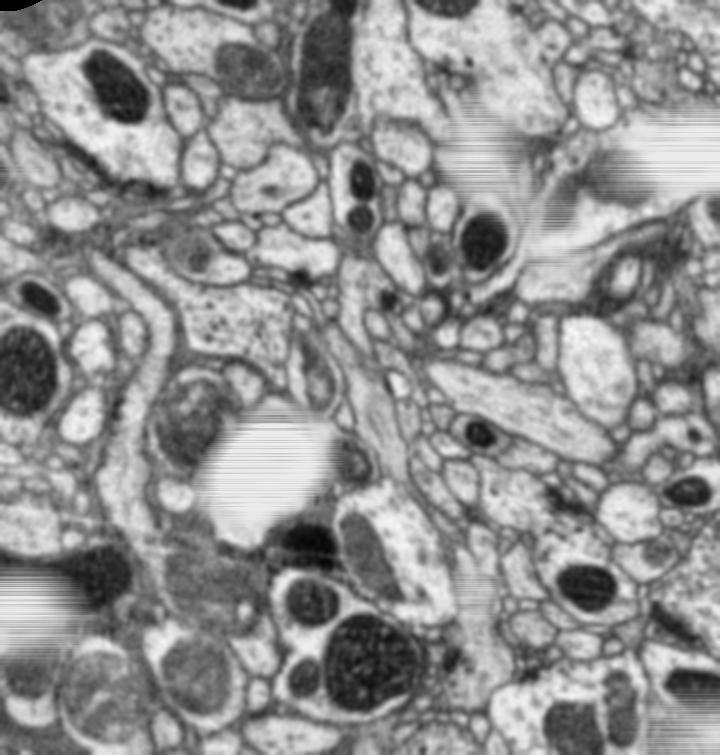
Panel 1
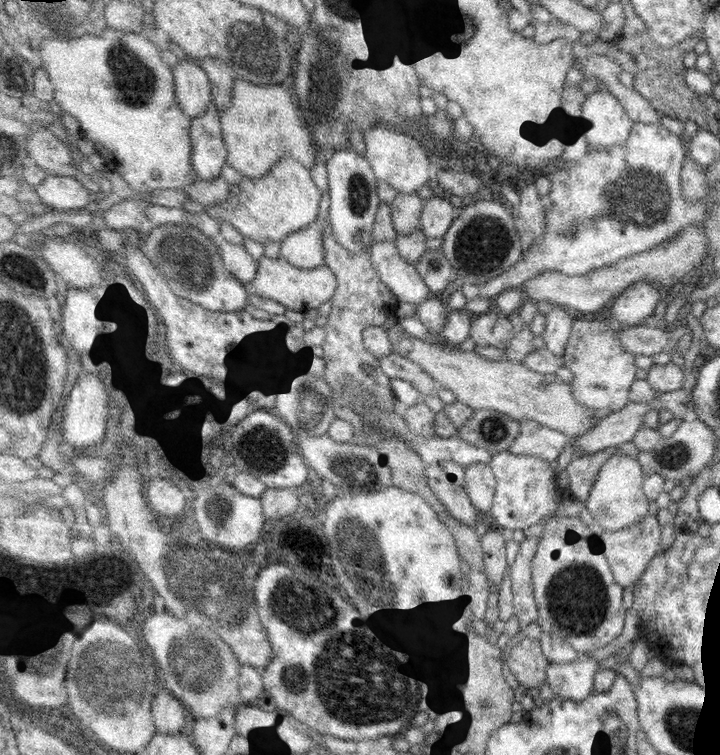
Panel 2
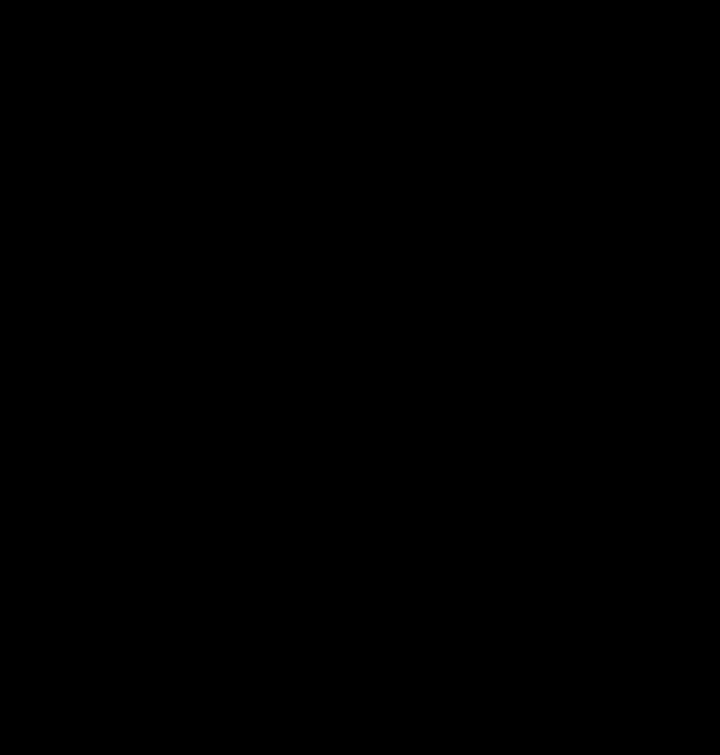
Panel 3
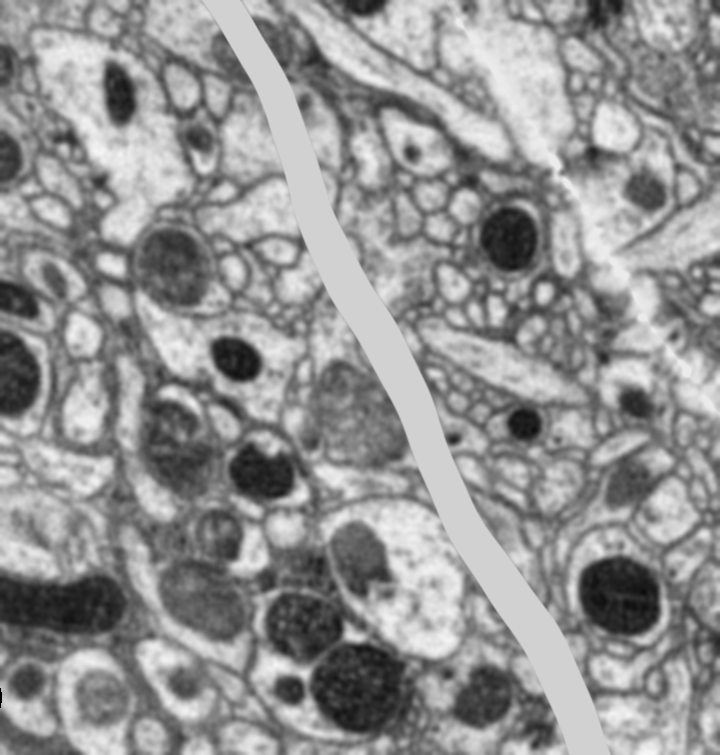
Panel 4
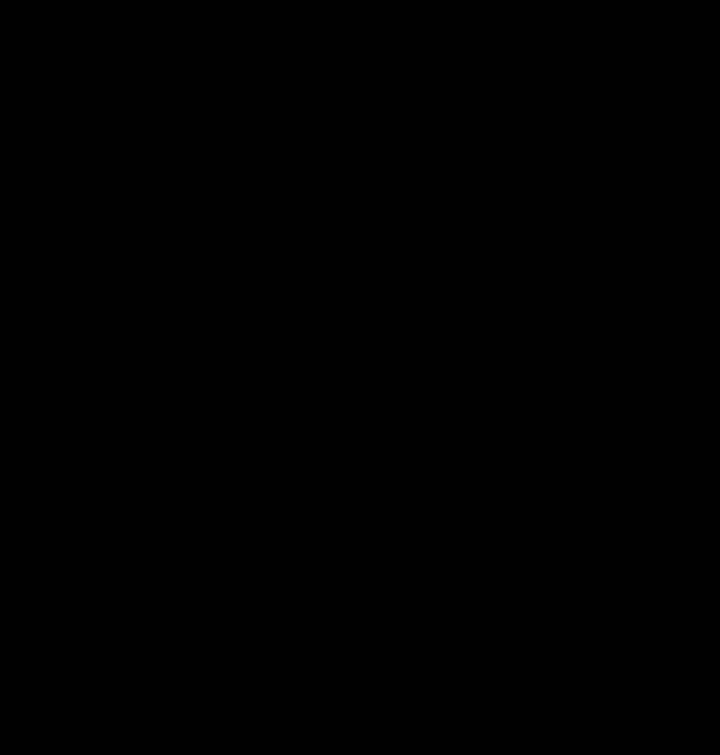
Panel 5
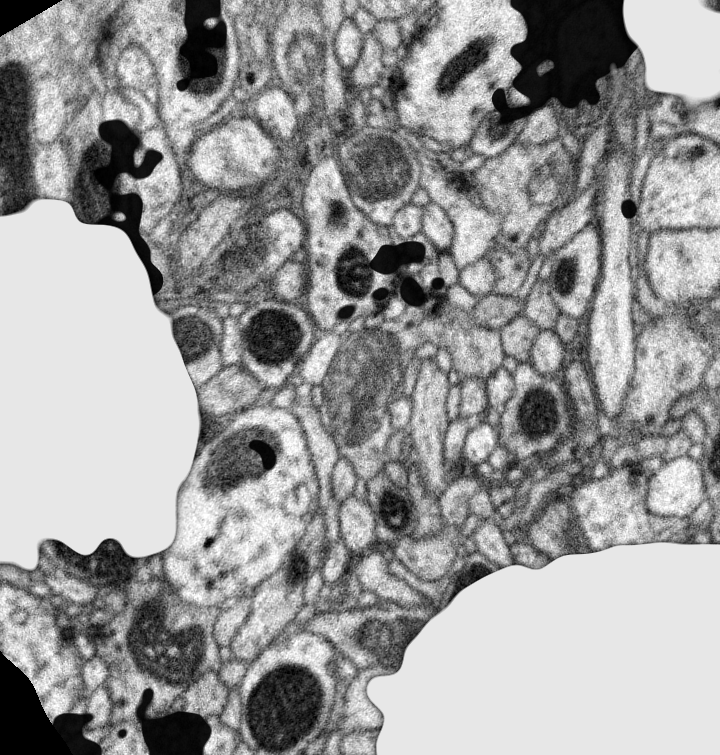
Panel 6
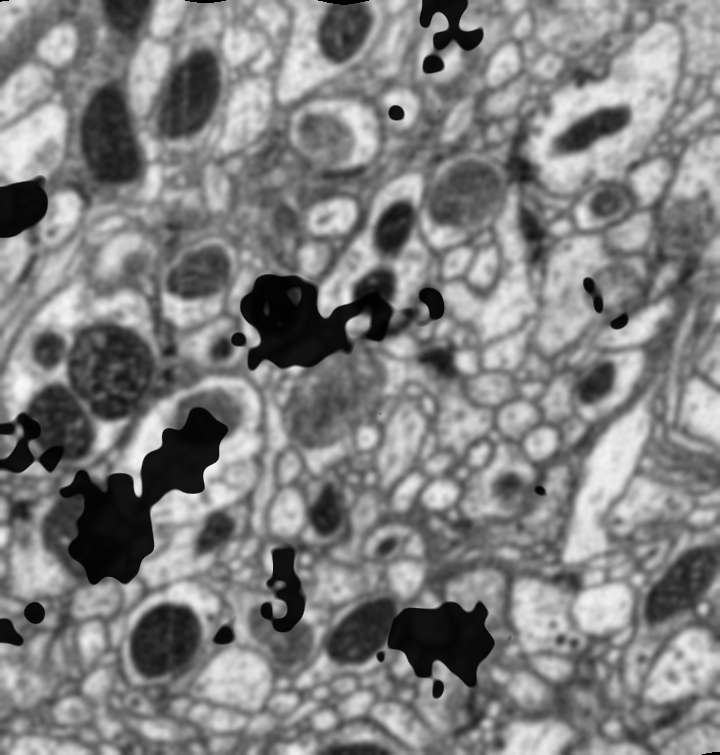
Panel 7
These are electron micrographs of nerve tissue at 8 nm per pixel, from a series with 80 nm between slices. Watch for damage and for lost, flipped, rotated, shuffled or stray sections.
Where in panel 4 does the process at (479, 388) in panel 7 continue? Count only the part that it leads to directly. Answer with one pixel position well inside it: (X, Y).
(410, 220)

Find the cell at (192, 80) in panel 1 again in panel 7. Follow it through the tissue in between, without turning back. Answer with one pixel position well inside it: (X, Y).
(629, 238)

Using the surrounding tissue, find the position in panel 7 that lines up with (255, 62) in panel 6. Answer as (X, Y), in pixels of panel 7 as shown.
(397, 54)

